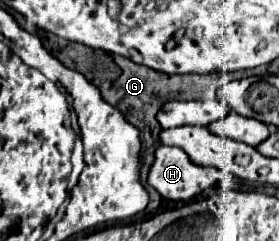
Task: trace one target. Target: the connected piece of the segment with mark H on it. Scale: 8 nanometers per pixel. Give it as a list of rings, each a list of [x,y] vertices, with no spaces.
[[[159,146],[147,182],[167,200],[189,200],[217,182],[217,168],[197,166],[175,146]]]

